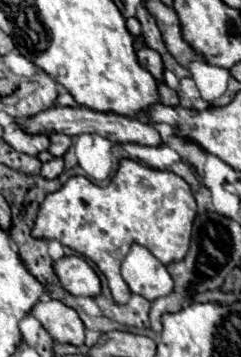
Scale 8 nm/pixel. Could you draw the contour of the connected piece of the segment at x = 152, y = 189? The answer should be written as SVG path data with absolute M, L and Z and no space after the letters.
M124 159L118 175L104 187L94 185L86 177L70 177L60 191L50 193L40 205L32 235L56 239L94 261L104 273L116 305L124 305L130 299L130 289L120 275L120 265L128 249L132 245L142 245L164 265L182 261L190 247L194 217L196 201L184 179L170 171L150 169Z

